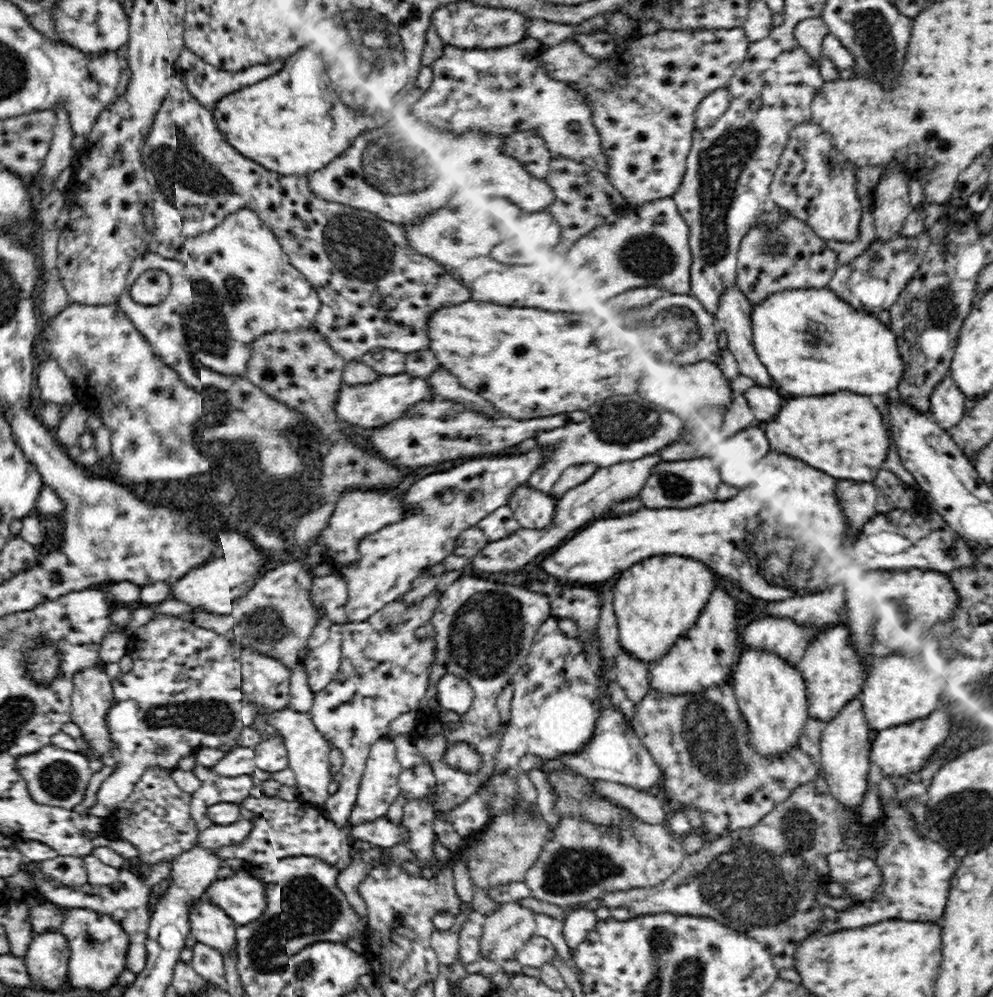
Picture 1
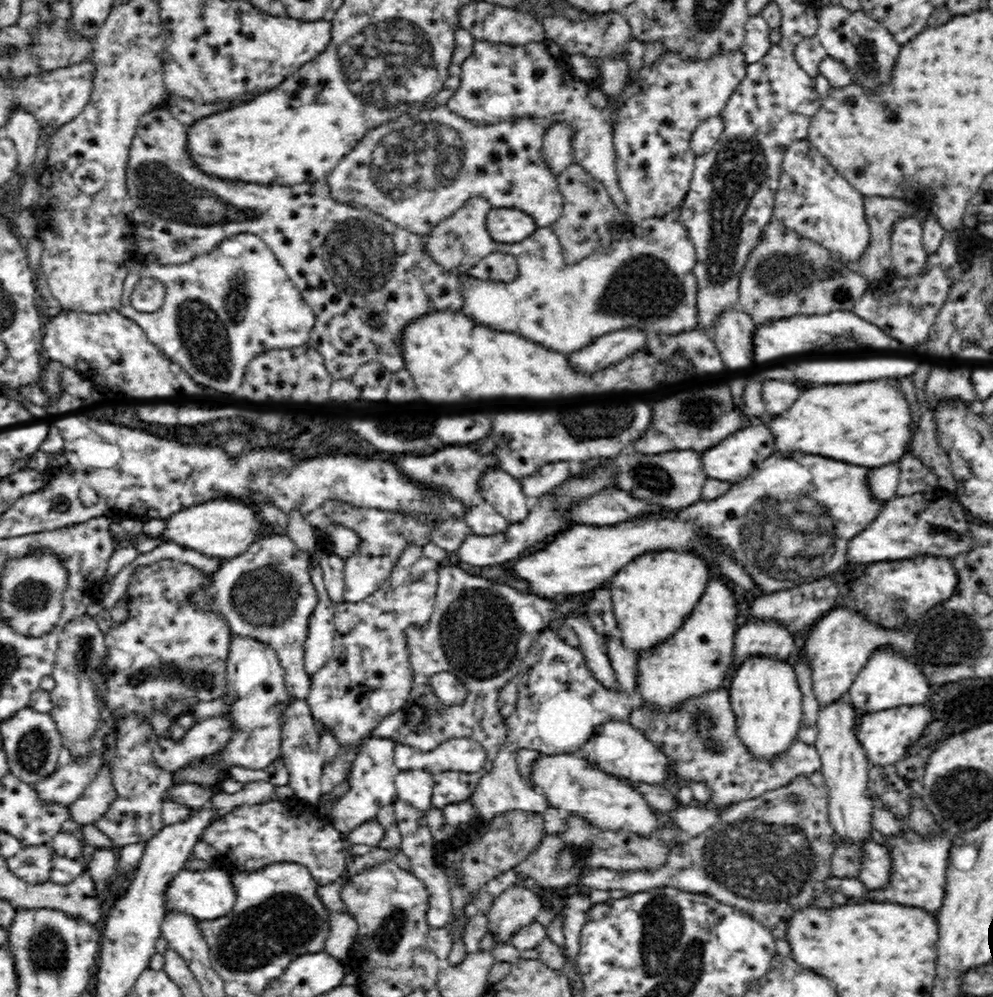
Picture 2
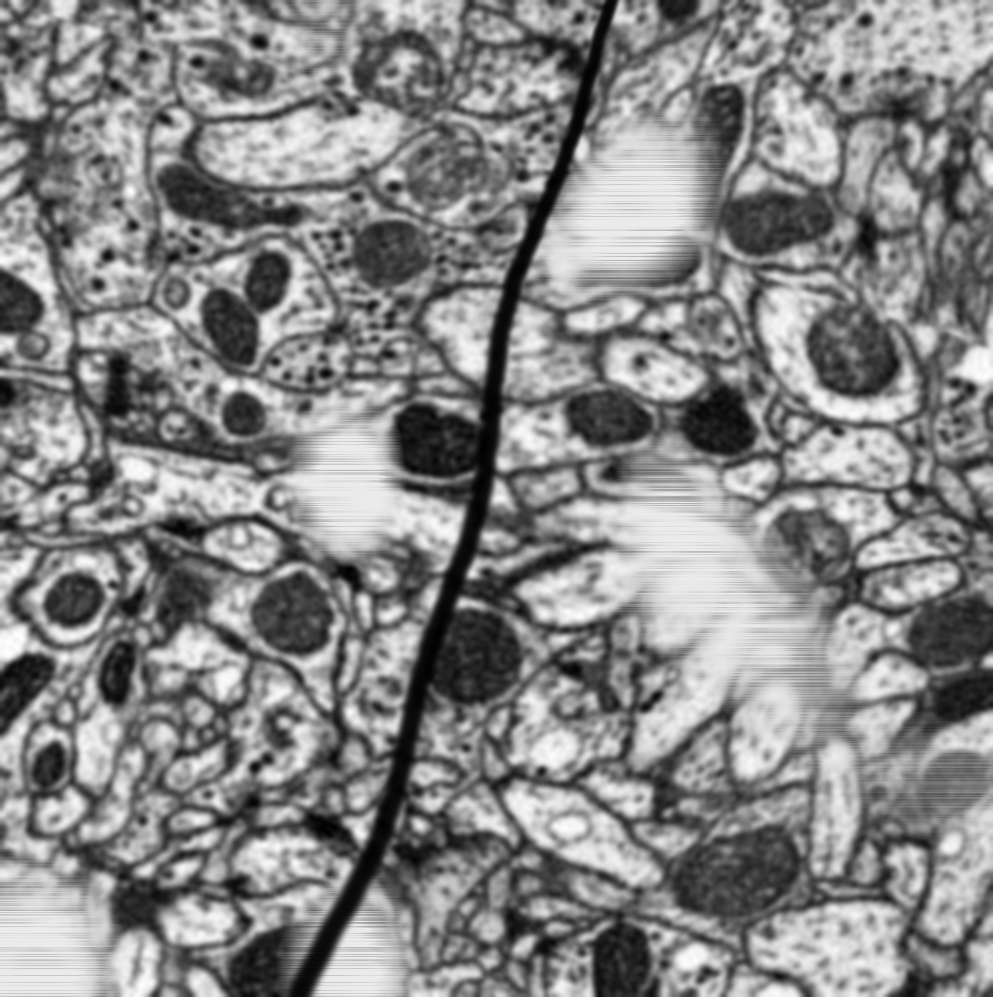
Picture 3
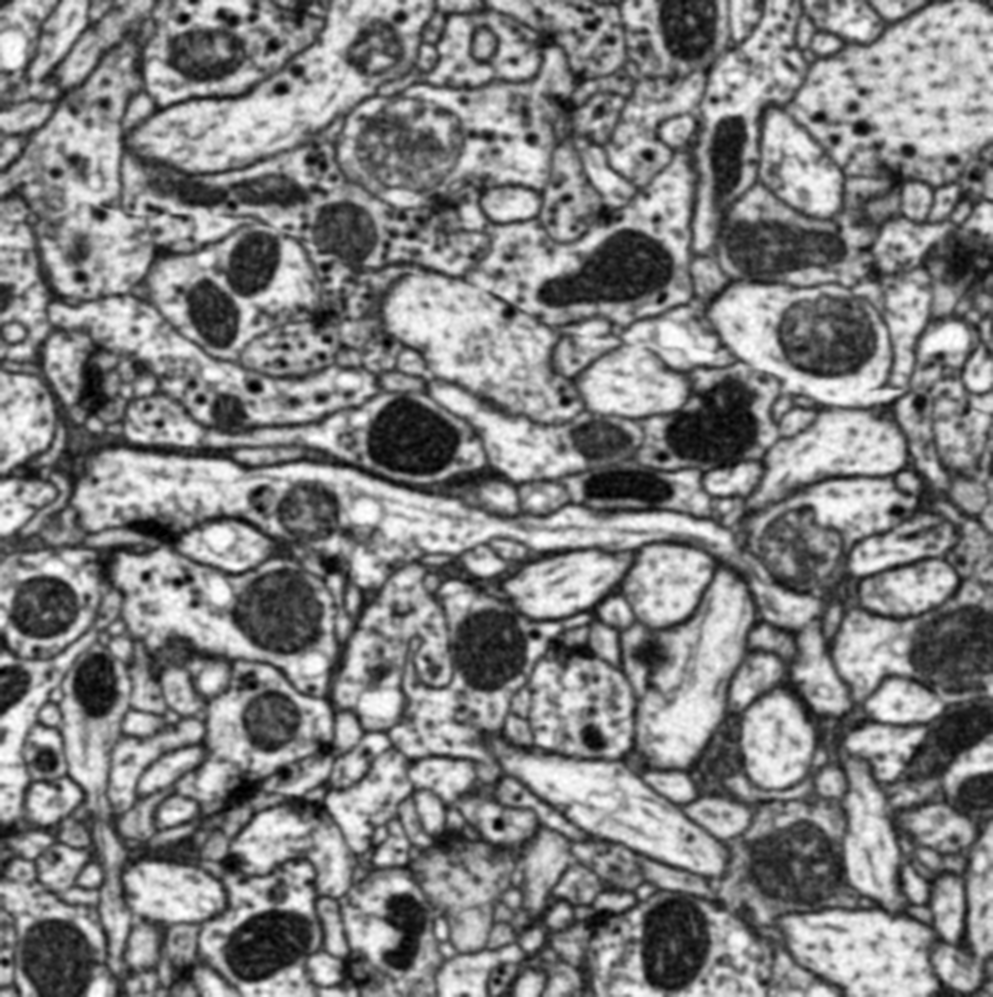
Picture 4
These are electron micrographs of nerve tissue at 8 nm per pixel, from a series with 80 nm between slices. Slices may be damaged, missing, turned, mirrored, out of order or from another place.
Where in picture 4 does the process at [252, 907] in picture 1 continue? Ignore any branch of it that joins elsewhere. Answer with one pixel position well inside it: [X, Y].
[175, 894]

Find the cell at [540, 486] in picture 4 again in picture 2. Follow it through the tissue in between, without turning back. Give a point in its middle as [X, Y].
[550, 476]

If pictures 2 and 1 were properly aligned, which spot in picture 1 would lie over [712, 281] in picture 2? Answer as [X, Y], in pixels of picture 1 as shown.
[709, 249]

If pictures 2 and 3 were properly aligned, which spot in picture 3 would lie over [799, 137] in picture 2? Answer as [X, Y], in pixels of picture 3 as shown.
[778, 76]

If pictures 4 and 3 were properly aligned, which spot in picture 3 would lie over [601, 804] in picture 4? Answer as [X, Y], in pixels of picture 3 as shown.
[562, 827]

